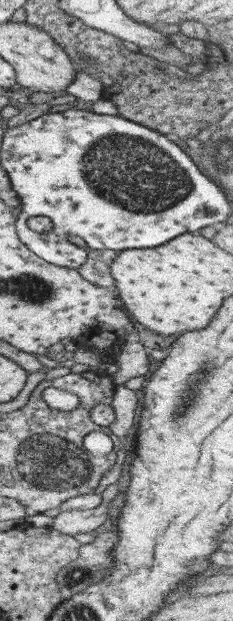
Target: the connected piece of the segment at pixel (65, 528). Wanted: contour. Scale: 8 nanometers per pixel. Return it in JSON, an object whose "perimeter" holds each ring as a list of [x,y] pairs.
{"perimeter":[[[102,503],[95,508],[71,509],[60,512],[56,517],[53,517],[54,522],[51,527],[60,533],[74,536],[78,533],[94,531],[106,519],[108,519],[108,506]]]}

